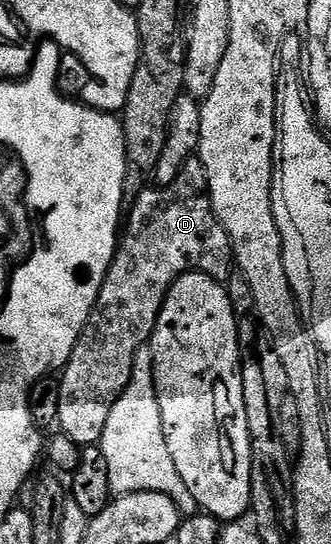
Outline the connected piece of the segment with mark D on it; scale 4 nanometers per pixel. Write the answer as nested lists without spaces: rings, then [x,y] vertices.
[[[198,158],[185,162],[177,180],[168,188],[145,187],[138,199],[131,201],[132,213],[127,213],[122,228],[122,239],[116,257],[102,282],[102,290],[92,307],[90,318],[72,351],[72,429],[71,435],[98,438],[106,430],[106,418],[114,410],[114,402],[122,398],[134,370],[134,358],[140,348],[152,339],[158,314],[168,297],[168,291],[179,276],[188,272],[219,274],[227,278],[234,271],[232,243],[220,219],[212,213],[212,200],[208,196],[206,170]]]

